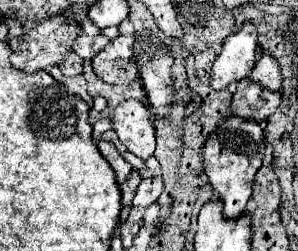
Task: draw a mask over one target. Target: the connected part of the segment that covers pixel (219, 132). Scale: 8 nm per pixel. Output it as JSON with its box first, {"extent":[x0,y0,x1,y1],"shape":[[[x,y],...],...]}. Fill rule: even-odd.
{"extent":[203,116,265,218],"shape":[[[229,116],[223,122],[219,122],[217,130],[207,138],[203,148],[203,166],[211,186],[225,204],[223,212],[227,218],[239,218],[243,214],[245,204],[251,198],[255,172],[261,168],[263,156],[265,156],[263,126],[253,120]]]}

